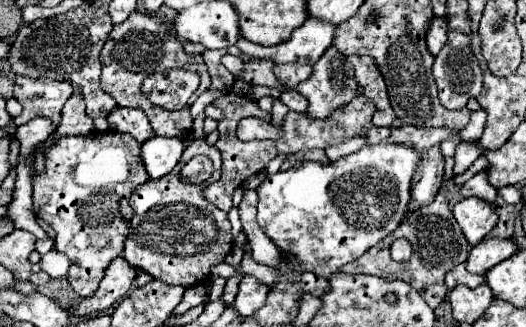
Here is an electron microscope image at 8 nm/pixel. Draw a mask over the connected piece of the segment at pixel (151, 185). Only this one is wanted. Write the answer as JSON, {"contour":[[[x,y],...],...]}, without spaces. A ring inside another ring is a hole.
{"contour":[[[194,139],[182,153],[182,161],[186,163],[190,157],[194,155],[206,155],[212,163],[214,163],[214,173],[208,181],[204,183],[182,183],[180,175],[176,171],[168,173],[166,177],[160,179],[150,179],[142,185],[138,185],[130,197],[130,205],[134,209],[134,217],[132,217],[132,231],[126,237],[126,247],[122,257],[136,269],[142,269],[144,273],[152,275],[158,281],[170,283],[170,285],[182,285],[182,287],[192,287],[192,285],[200,285],[206,283],[212,277],[212,269],[220,263],[224,263],[226,255],[232,251],[232,231],[230,231],[230,221],[226,217],[224,211],[220,211],[216,205],[206,203],[206,199],[202,197],[202,189],[206,185],[210,185],[212,181],[216,181],[220,177],[220,153],[218,149],[212,149],[210,145],[204,143],[204,139]]]}

